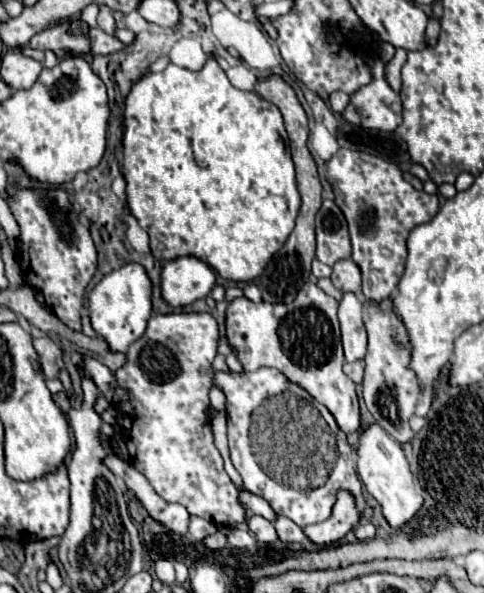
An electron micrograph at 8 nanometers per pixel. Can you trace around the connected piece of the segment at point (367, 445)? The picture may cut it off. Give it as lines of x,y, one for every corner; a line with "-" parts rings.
371,423
367,429
363,429
359,433
355,459
357,459
355,465
357,465
359,481
379,501
379,505
383,507
383,515
389,521
389,525
397,529
397,527
403,527
407,521
411,521
411,517
423,505
423,497
419,497
415,493
413,477
411,477
407,459
403,455
403,449
377,423

